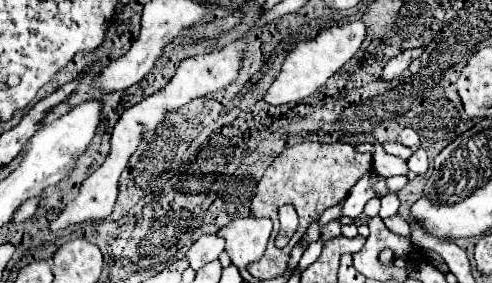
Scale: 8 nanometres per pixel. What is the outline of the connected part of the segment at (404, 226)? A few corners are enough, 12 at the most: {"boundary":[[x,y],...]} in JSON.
{"boundary":[[399,215],[385,219],[393,233],[409,237],[409,223]]}

